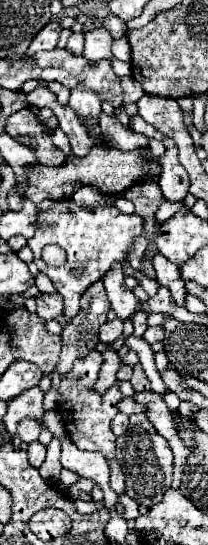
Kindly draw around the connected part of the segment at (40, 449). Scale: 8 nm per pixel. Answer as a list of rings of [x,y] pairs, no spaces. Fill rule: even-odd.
[[[31,442],[29,448],[27,448],[27,454],[29,454],[29,462],[31,466],[39,468],[47,456],[47,448],[41,444],[41,442]]]

